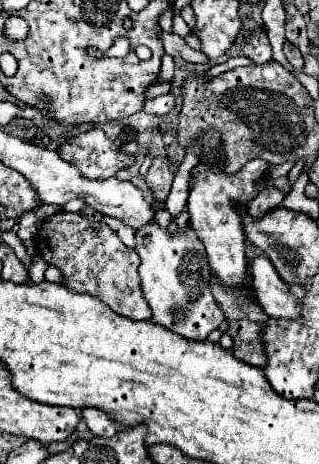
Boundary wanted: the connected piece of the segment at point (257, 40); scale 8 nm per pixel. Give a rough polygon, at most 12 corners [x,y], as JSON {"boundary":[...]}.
{"boundary":[[256,31],[244,55],[262,65],[272,61],[272,47],[264,31]]}

